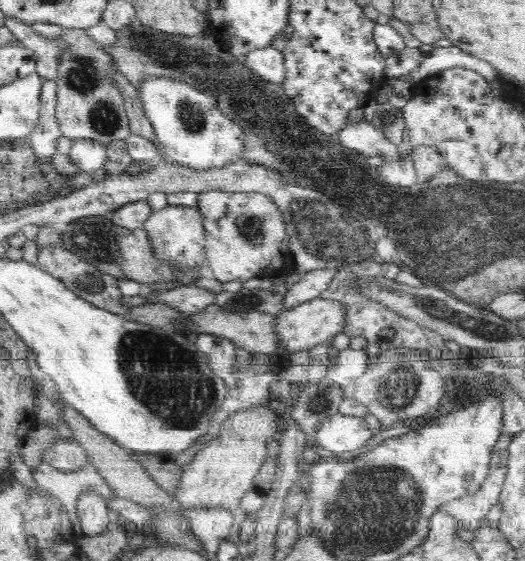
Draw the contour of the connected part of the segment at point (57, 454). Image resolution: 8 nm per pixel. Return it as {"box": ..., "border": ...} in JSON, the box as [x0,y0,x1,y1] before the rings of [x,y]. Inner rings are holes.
{"box":[42,438,88,471],"border":[[[58,438],[46,450],[43,451],[42,461],[56,467],[60,471],[78,471],[88,463],[86,450],[74,440]]]}

